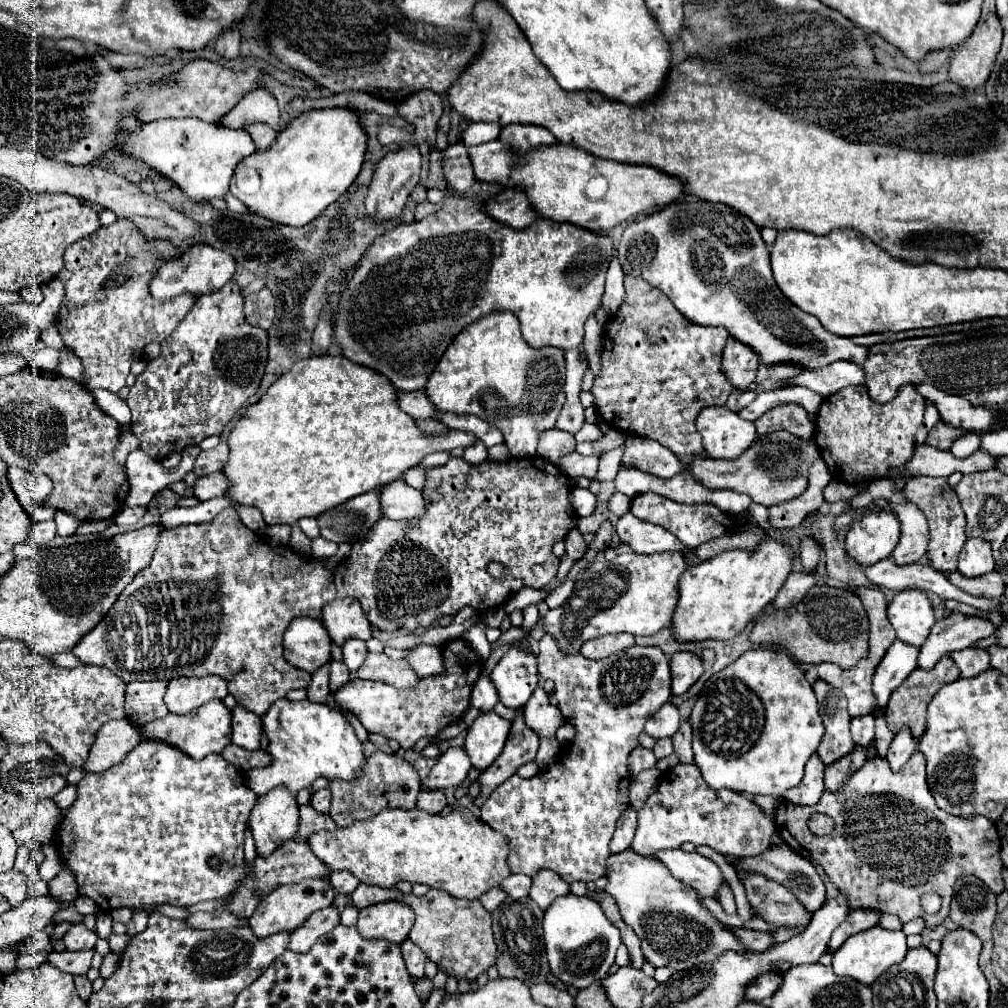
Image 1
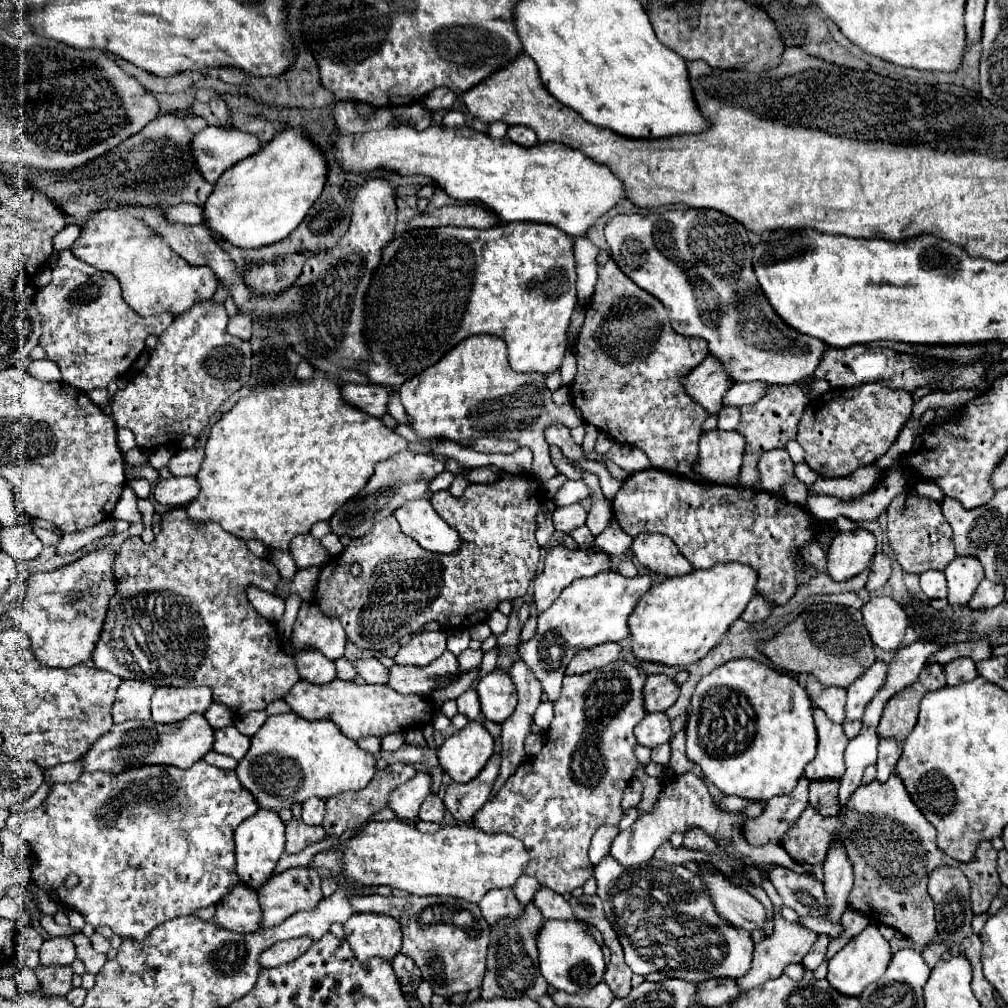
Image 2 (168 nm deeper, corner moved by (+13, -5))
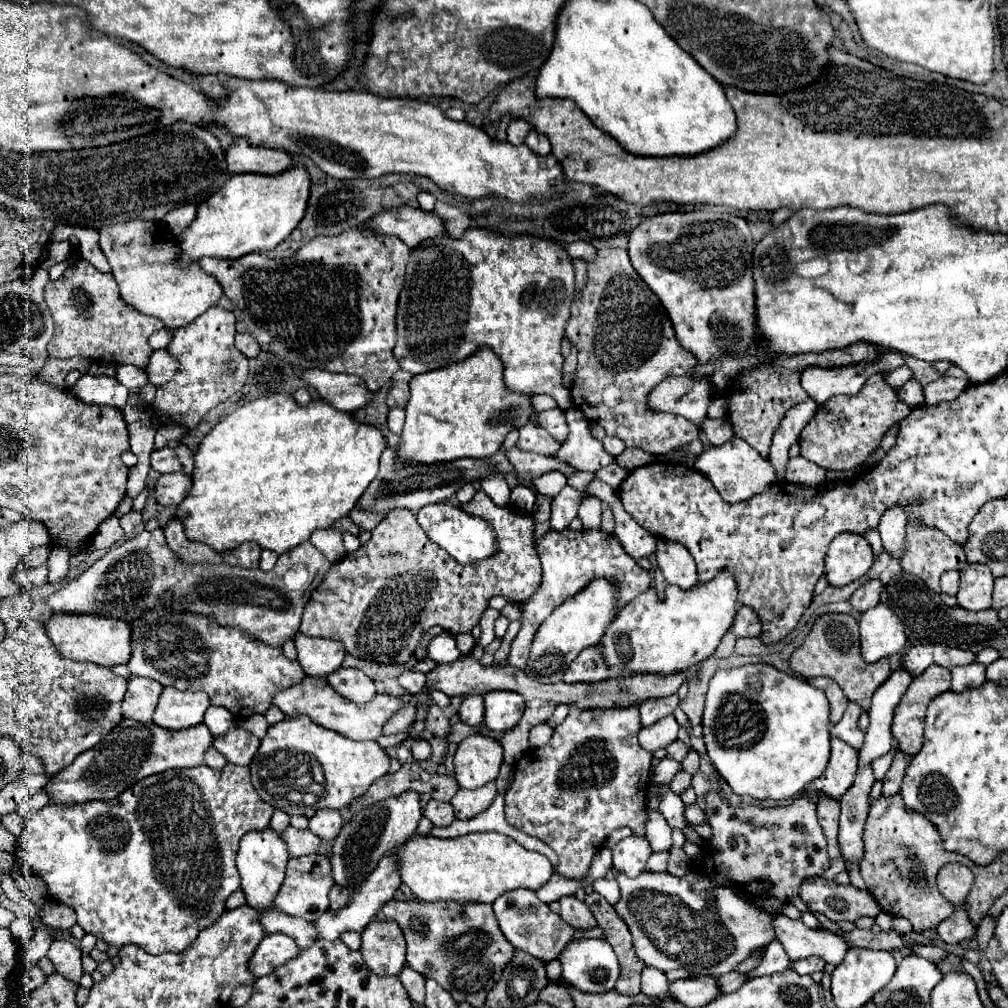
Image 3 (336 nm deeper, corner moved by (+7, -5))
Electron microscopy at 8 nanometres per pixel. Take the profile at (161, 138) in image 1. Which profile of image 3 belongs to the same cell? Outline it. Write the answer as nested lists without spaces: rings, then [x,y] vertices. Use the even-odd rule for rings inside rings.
[[[233,138],[225,150],[225,160],[229,174],[243,172],[261,172],[261,174],[279,174],[291,166],[291,158],[283,150],[251,146],[247,138]]]

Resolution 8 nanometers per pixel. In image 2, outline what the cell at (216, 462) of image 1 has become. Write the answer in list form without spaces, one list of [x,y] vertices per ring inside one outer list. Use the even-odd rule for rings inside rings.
[[[187,448],[179,450],[175,456],[171,456],[167,468],[173,476],[197,476],[203,460],[201,448]]]

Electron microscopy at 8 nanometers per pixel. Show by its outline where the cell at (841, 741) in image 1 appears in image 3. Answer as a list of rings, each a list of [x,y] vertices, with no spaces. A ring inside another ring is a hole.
[[[831,738],[831,760],[825,768],[825,774],[819,776],[819,780],[811,782],[811,788],[825,796],[841,798],[853,784],[855,770],[857,770],[857,748],[843,744],[843,740],[839,738]]]

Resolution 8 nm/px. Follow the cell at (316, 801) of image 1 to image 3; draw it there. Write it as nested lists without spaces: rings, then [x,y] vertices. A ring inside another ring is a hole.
[[[335,810],[315,812],[315,816],[309,818],[309,830],[323,840],[333,840],[341,828],[343,828],[343,816],[341,812]]]

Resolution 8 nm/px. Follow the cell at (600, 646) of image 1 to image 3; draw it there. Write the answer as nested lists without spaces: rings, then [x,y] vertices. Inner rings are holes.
[[[591,646],[583,650],[567,668],[563,680],[565,682],[593,682],[593,680],[607,680],[611,674],[611,666],[605,664],[599,646]]]

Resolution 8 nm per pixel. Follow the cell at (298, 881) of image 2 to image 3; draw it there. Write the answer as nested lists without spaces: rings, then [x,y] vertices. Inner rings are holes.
[[[311,854],[311,856],[301,856],[301,858],[291,858],[287,864],[287,874],[281,884],[281,890],[277,892],[273,906],[289,916],[303,918],[303,920],[317,920],[327,908],[329,908],[329,890],[333,886],[333,876],[331,876],[331,864],[329,858],[323,854]]]

